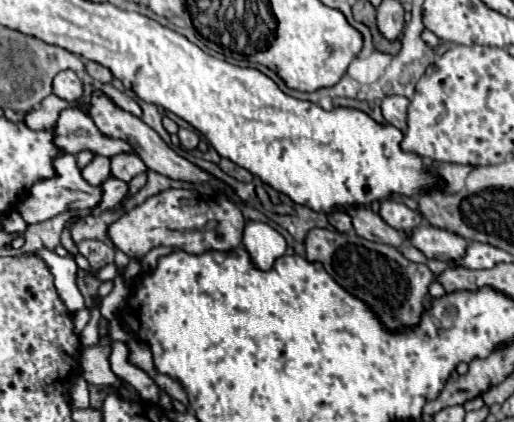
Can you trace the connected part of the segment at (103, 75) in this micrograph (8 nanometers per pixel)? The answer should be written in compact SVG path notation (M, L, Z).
M86 60L86 70L96 82L112 82L112 78L114 78L108 68L104 68L104 66L96 64L96 62L90 62L90 60Z

